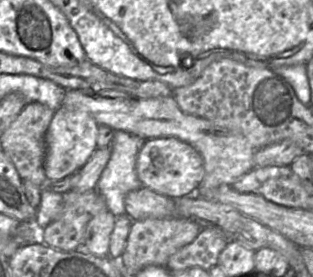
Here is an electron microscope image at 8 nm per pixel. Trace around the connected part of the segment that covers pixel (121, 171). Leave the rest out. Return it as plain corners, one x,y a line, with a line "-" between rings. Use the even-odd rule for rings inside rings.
114,131
110,144
111,156
97,182
96,190
115,217
126,214
126,195
143,187
137,175
136,160
145,141
125,131

